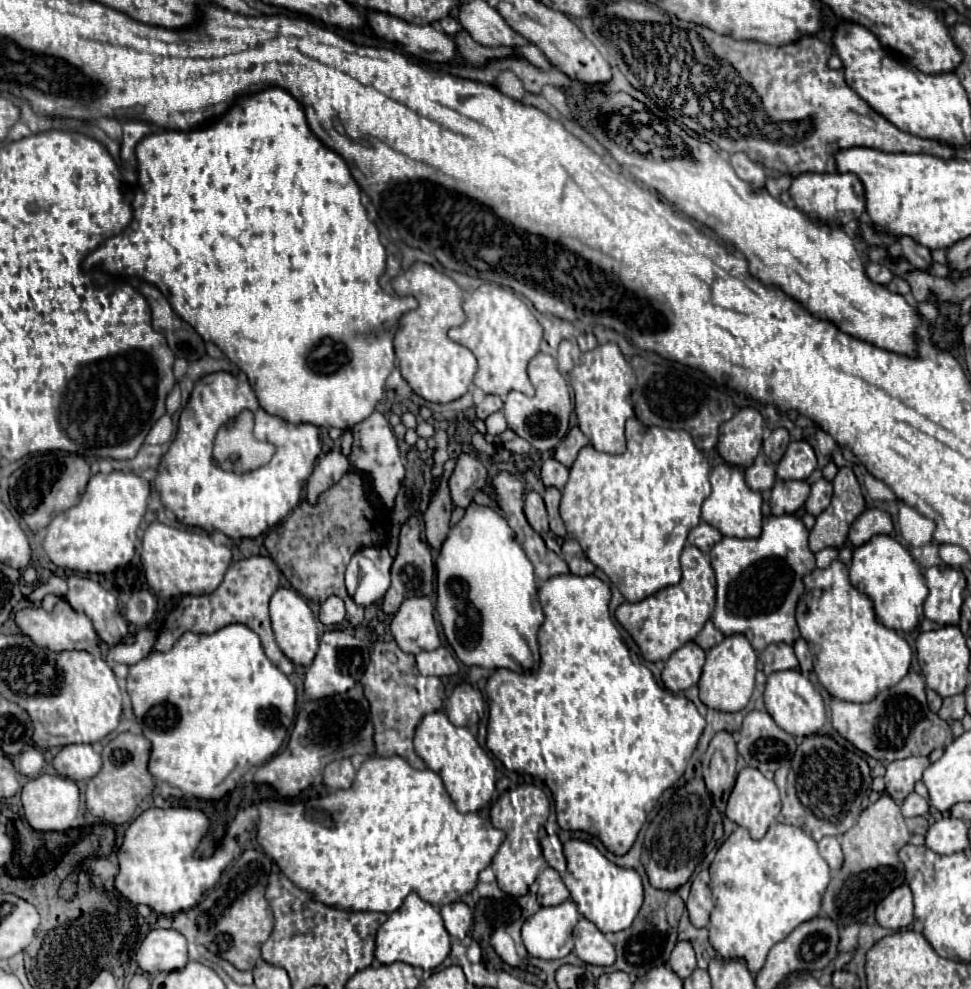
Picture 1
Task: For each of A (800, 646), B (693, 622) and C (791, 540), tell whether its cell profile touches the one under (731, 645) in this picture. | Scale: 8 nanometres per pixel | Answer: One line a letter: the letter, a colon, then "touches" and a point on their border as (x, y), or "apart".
A: apart
B: apart
C: touches (746, 638)

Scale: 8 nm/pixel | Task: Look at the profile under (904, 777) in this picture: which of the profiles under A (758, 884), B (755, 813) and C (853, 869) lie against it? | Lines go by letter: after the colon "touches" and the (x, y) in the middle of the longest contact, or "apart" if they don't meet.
A: apart
B: apart
C: touches (891, 797)

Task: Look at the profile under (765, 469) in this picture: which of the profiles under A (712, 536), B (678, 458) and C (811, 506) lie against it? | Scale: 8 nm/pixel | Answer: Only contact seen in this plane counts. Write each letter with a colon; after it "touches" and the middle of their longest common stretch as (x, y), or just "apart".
A: apart
B: apart
C: apart

